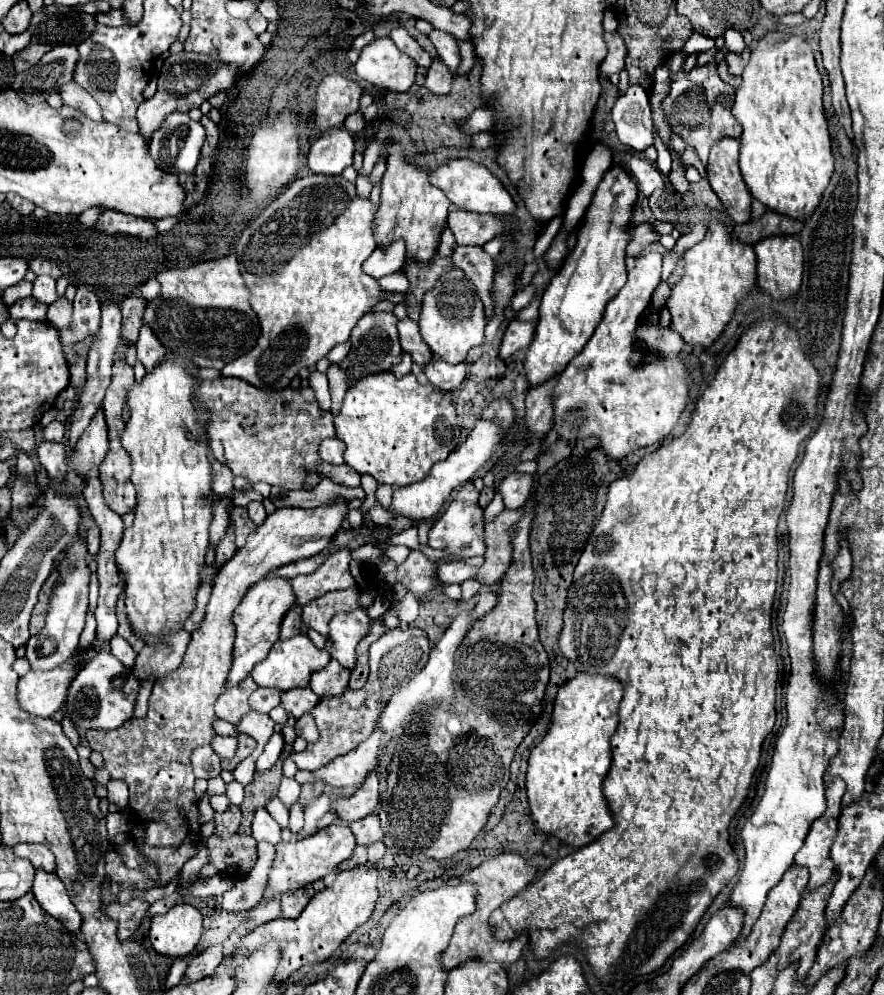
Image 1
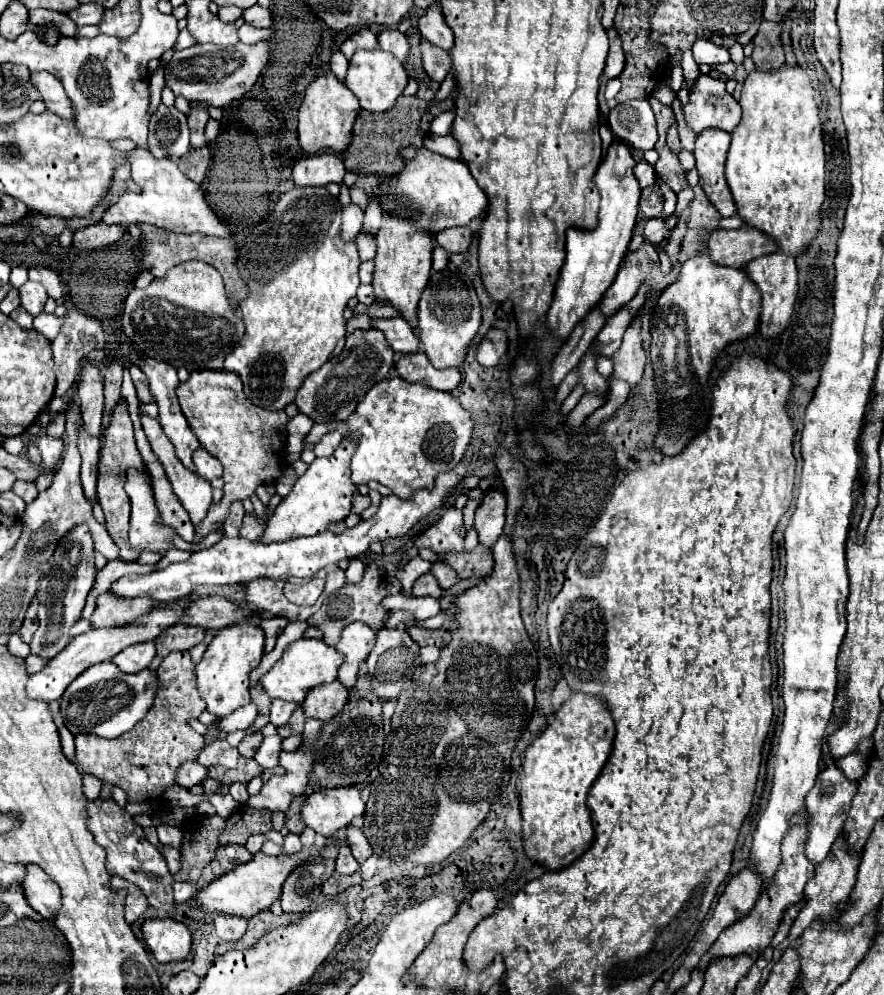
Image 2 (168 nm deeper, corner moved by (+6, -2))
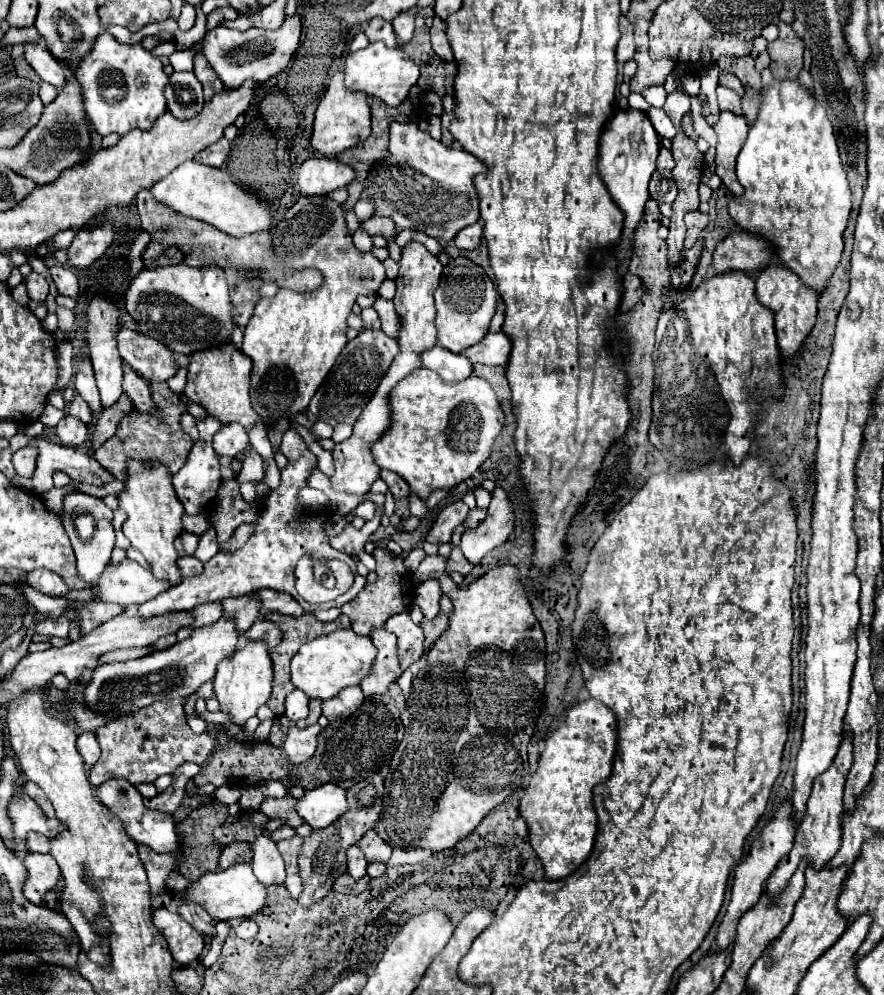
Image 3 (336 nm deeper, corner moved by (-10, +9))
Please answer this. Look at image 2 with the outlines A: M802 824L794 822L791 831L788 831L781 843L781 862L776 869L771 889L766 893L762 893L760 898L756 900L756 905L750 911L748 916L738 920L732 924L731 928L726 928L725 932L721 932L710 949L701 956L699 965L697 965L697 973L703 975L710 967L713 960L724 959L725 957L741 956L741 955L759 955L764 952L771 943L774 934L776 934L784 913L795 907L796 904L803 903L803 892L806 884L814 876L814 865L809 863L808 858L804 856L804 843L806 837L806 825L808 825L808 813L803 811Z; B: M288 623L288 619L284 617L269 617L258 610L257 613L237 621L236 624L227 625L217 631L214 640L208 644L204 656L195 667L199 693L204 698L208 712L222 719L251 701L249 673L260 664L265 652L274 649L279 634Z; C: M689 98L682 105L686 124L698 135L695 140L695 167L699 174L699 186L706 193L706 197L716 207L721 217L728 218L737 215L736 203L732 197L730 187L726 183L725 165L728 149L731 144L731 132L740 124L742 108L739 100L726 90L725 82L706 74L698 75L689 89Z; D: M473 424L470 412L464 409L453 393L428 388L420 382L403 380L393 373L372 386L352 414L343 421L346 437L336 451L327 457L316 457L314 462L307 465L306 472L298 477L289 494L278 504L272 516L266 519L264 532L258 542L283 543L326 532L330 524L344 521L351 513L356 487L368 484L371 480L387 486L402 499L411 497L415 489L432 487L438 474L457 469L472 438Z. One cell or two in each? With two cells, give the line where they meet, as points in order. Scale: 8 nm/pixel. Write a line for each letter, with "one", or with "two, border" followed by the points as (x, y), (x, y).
A: one
B: two, border (265, 615), (260, 623), (264, 634), (263, 649), (265, 651)
C: two, border (730, 133), (716, 128), (708, 128), (698, 135)
D: two, border (346, 436), (350, 435), (356, 438), (355, 450), (348, 465), (351, 481), (356, 486)

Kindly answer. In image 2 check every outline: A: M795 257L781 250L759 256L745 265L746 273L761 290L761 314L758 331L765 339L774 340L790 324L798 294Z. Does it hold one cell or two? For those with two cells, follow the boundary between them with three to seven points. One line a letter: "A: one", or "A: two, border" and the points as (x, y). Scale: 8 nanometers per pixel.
A: one

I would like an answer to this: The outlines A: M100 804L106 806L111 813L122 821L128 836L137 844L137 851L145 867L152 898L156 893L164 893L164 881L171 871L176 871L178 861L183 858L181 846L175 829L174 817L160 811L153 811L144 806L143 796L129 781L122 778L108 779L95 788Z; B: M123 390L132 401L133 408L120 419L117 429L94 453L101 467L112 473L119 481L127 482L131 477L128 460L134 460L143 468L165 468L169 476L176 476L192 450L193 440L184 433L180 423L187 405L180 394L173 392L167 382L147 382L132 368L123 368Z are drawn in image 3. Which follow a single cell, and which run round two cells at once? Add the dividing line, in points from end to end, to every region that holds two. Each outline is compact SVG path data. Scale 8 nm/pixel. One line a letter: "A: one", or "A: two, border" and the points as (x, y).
A: two, border (137, 844), (145, 844), (160, 853), (171, 852), (178, 860)
B: two, border (149, 382), (148, 387), (153, 409), (141, 411), (133, 408)

